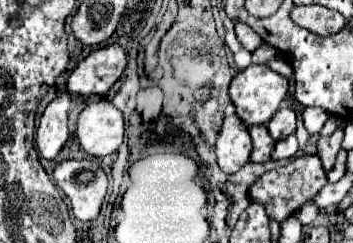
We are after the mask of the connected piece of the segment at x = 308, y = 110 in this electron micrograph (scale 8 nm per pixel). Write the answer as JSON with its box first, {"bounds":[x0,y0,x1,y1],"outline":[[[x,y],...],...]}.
{"bounds":[303,106,329,134],"outline":[[[305,106],[303,108],[303,122],[309,134],[319,134],[319,130],[323,128],[325,120],[329,118],[329,112],[317,108],[317,106]]]}

